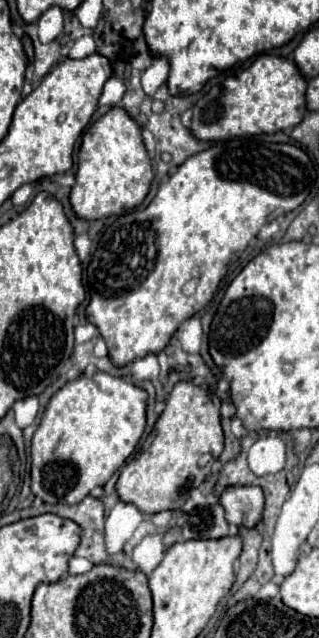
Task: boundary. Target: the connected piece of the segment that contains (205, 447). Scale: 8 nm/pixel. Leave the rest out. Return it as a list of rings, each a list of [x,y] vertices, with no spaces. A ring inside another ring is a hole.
[[[191,382],[175,384],[163,414],[155,422],[147,448],[127,462],[119,474],[115,484],[119,500],[137,506],[145,516],[183,508],[189,492],[203,484],[211,464],[223,450],[219,406],[221,402],[207,388],[193,386]]]

